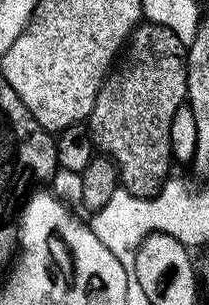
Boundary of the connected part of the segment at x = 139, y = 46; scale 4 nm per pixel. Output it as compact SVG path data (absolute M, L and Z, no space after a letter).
M145 21L133 32L123 54L114 62L109 74L105 76L105 83L95 97L95 105L87 120L94 148L102 156L112 159L113 164L117 166L120 186L132 195L156 196L162 183L170 178L169 163L174 162L171 121L174 120L175 111L186 102L189 89L188 72L186 44L181 43L179 37L171 33L171 29Z

